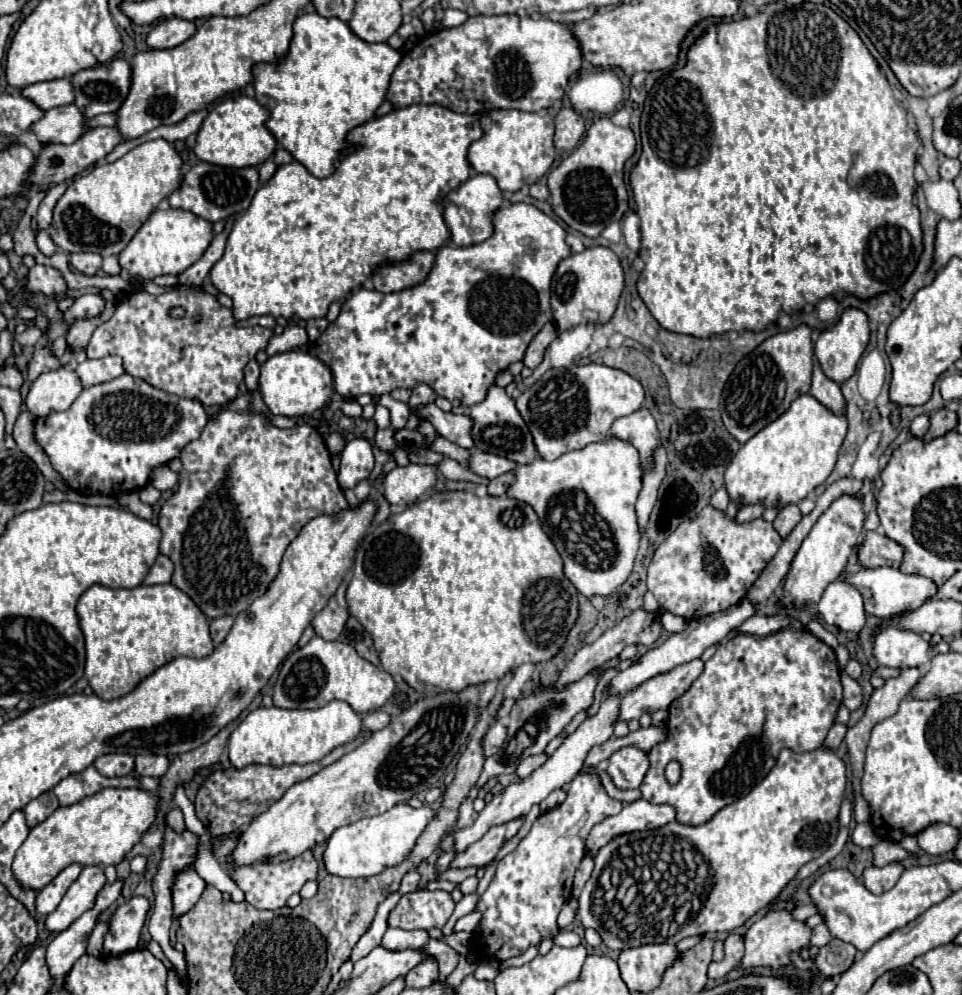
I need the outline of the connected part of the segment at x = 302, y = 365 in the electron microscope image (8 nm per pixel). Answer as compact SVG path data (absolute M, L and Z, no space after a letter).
M287 351L269 357L261 365L261 377L259 377L259 389L263 395L263 401L271 409L273 415L285 415L285 417L303 417L311 415L315 411L325 409L333 395L335 395L335 381L331 377L331 369L323 365L317 357L301 351Z

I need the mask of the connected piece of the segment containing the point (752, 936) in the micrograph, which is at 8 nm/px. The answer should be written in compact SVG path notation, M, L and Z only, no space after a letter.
M775 909L771 913L767 913L763 919L759 919L757 923L751 925L751 929L745 933L745 955L741 959L741 967L743 969L751 969L751 967L783 967L789 965L789 951L799 951L801 947L809 945L809 937L811 937L811 929L801 923L795 921L789 911L783 909Z

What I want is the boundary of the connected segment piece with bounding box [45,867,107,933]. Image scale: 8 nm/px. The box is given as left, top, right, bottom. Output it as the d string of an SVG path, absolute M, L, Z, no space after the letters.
M83 867L79 879L69 887L59 907L47 915L45 927L49 931L63 931L71 921L79 919L91 905L95 905L95 897L99 895L99 889L107 885L103 867Z

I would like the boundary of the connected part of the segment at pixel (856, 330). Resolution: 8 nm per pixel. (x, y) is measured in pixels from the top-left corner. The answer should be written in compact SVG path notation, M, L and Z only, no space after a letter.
M847 309L831 329L825 329L819 335L819 339L815 343L815 359L821 365L825 377L829 377L831 381L841 385L843 381L847 381L855 373L857 361L863 355L867 343L869 343L867 315L863 311L859 311L859 309Z

